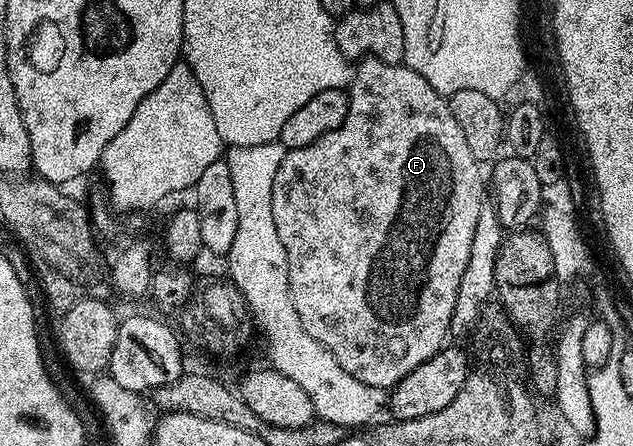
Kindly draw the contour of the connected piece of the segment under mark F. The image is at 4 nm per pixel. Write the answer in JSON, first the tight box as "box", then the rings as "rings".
{"box":[272,56,484,390],"rings":[[[364,56],[353,65],[353,76],[348,87],[348,114],[338,128],[316,138],[303,148],[291,148],[280,162],[272,185],[272,217],[276,234],[288,254],[288,282],[292,294],[292,306],[300,314],[300,326],[340,362],[341,368],[348,370],[352,378],[360,378],[368,386],[387,390],[407,376],[416,366],[428,362],[436,353],[441,352],[451,335],[450,323],[452,310],[456,310],[456,294],[460,290],[460,278],[468,266],[468,254],[472,254],[472,236],[476,234],[476,222],[484,207],[482,201],[483,165],[472,158],[472,150],[464,139],[464,130],[452,118],[450,101],[434,90],[416,70],[407,64],[384,62],[375,56]]]}

